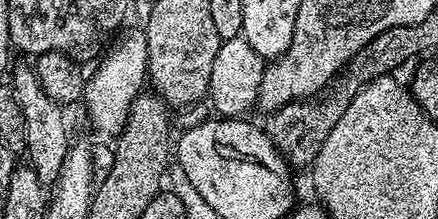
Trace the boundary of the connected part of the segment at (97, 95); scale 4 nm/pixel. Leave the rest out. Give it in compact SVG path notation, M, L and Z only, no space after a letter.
M125 26L111 40L102 58L95 64L96 72L87 76L83 102L88 103L88 115L92 123L104 135L115 137L123 130L128 120L132 102L136 100L148 79L148 50L143 26Z

